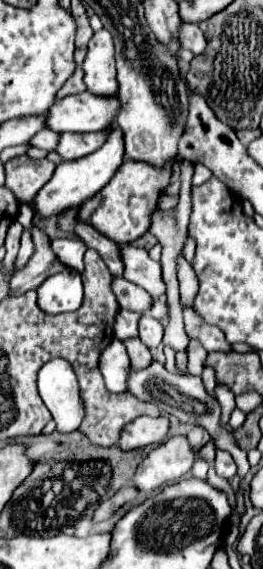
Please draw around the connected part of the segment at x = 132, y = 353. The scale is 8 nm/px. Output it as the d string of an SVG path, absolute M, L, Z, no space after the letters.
M127 339L125 341L125 347L129 351L129 357L131 357L131 367L135 371L141 371L141 369L147 369L151 365L151 353L149 349L139 341L139 339Z

